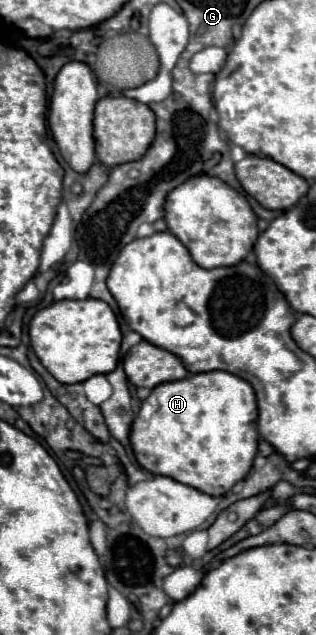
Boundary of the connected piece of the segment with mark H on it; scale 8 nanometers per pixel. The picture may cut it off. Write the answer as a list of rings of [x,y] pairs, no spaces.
[[[208,371],[154,387],[132,423],[130,441],[136,461],[148,473],[164,473],[164,477],[192,485],[202,493],[222,495],[242,481],[254,463],[258,453],[256,417],[256,397],[248,381],[226,371]]]

